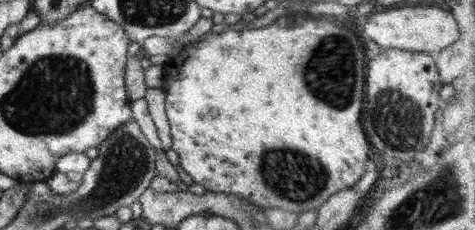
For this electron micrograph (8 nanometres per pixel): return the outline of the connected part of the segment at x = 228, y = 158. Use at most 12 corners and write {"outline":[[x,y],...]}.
{"outline":[[329,17],[164,63],[194,184],[301,214],[354,187],[364,58]]}

